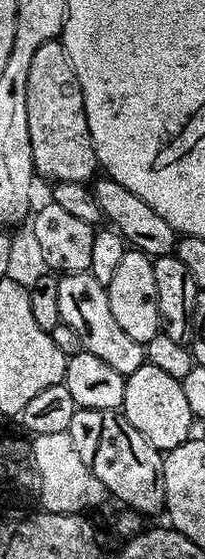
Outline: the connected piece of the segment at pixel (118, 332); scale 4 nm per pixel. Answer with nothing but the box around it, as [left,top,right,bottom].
[58,272,146,375]

